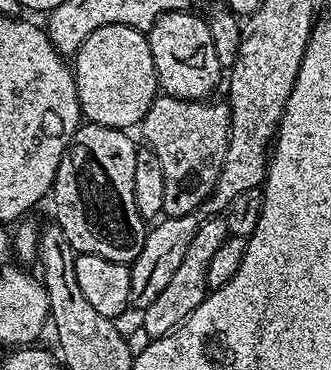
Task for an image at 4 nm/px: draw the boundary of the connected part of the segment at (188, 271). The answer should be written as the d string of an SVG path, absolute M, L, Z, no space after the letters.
M203 217L196 228L196 236L192 236L192 244L188 244L188 252L184 252L184 261L180 263L180 268L176 268L176 273L172 275L172 280L164 288L164 292L160 292L160 296L156 296L156 300L152 300L152 304L148 304L148 308L141 311L142 330L147 334L147 339L163 338L168 332L172 332L206 298L208 264L220 244L224 244L226 237L225 217Z

